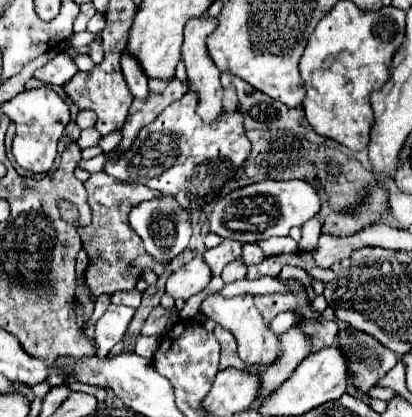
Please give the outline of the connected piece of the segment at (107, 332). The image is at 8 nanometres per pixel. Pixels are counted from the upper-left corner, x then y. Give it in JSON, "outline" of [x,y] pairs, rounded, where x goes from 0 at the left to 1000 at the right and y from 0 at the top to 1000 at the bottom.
{"outline":[[[267,731],[228,779],[228,813],[238,823],[243,856],[262,851],[267,837],[296,813],[306,784],[325,755],[325,741],[301,731]]]}

